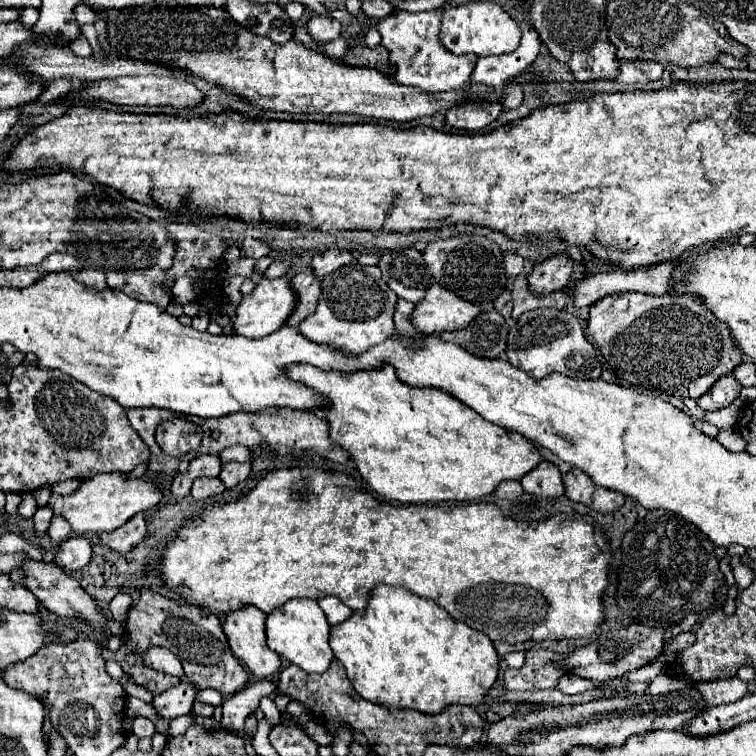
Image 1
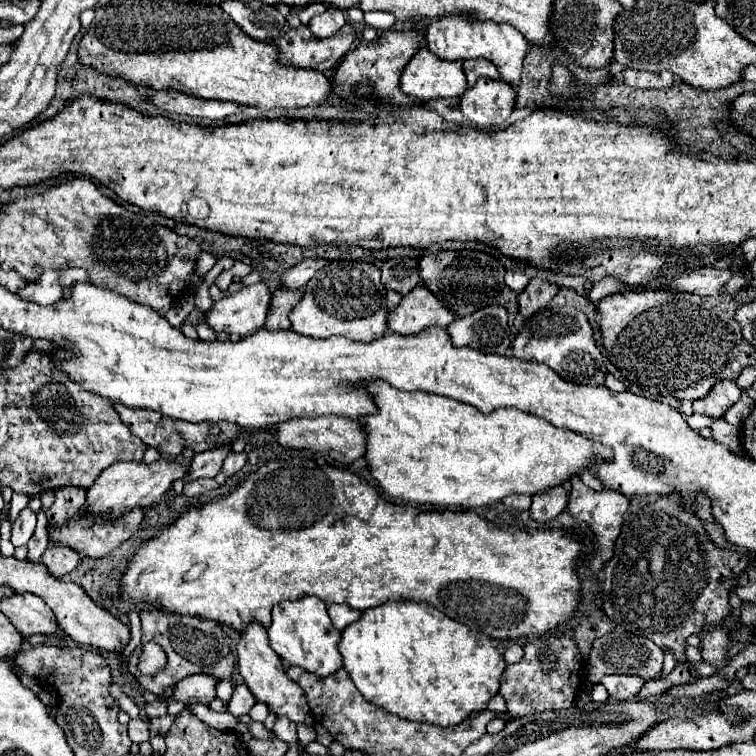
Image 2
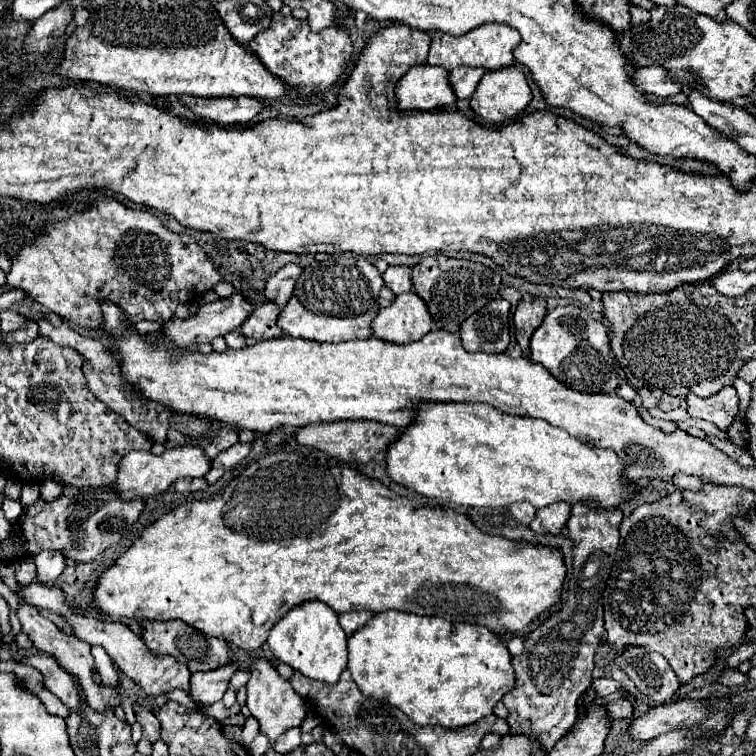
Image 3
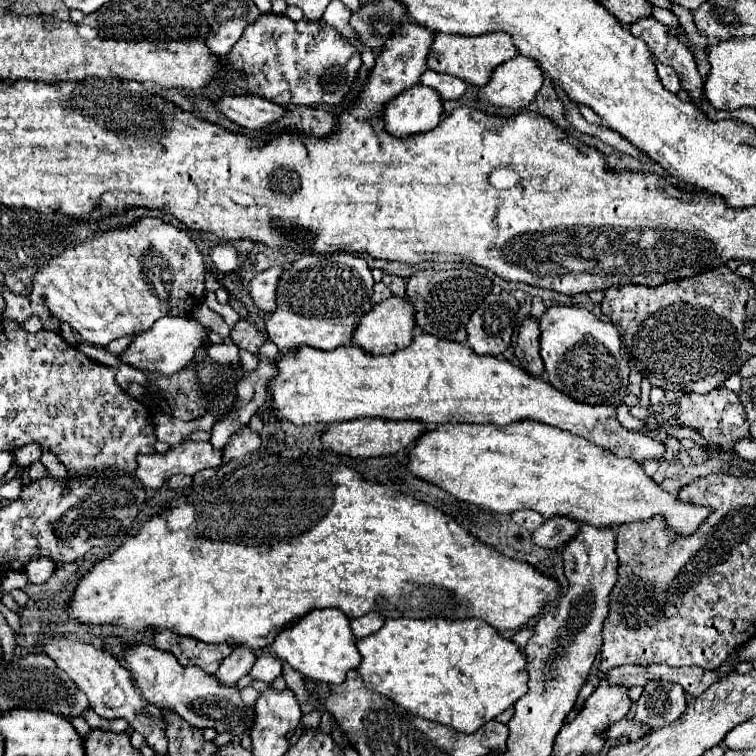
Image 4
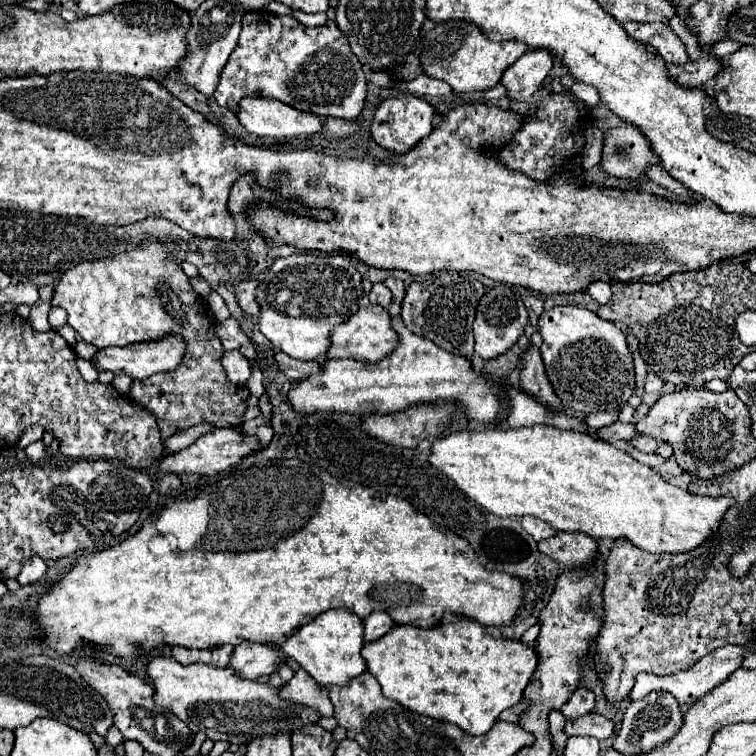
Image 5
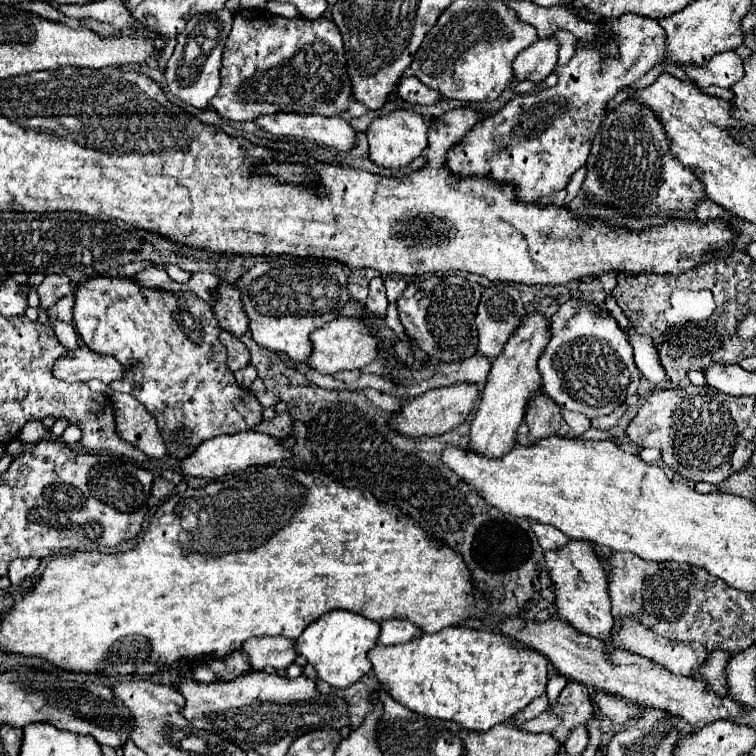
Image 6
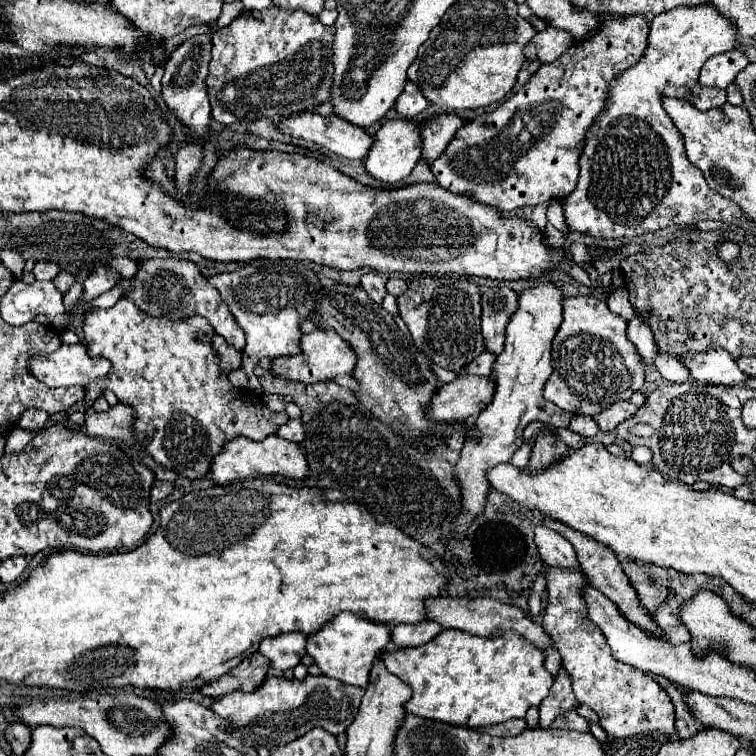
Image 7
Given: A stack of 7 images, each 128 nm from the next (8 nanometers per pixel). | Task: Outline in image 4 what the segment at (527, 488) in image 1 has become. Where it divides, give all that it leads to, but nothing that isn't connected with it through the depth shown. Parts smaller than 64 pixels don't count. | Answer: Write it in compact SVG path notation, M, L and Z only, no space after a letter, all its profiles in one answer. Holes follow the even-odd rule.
M552 518L546 520L534 534L532 534L532 542L536 542L542 548L562 548L564 544L568 544L574 536L578 534L578 524L574 520L568 518Z

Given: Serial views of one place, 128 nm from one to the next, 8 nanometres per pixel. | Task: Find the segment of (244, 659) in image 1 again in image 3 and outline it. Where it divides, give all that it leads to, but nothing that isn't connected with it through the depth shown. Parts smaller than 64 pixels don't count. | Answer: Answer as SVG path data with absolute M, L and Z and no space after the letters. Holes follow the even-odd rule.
M264 658L254 660L250 666L250 672L252 672L252 678L246 684L246 688L248 688L246 706L248 706L250 714L258 720L260 732L266 734L270 742L274 742L286 730L298 728L302 724L302 720L306 718L306 704L304 704L302 696L298 696L296 690L290 686L290 682L284 680L268 660L264 660Z

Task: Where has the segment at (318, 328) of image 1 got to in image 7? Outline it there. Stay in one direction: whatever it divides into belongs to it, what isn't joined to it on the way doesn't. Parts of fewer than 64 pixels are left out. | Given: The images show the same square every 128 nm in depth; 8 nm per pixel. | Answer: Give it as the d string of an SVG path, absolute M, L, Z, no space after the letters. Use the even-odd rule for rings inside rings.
M274 262L252 266L244 264L238 270L222 272L208 282L220 292L228 304L236 324L246 334L244 354L254 358L278 358L300 352L300 322L312 316L318 304L318 278L302 262Z

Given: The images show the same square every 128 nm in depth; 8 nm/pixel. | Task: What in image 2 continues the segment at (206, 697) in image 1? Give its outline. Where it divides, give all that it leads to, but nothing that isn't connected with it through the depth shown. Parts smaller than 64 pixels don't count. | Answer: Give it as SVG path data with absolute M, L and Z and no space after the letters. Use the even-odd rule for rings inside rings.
M220 680L218 682L218 698L220 700L224 700L224 702L228 702L230 700L230 696L232 696L232 692L234 692L234 680Z

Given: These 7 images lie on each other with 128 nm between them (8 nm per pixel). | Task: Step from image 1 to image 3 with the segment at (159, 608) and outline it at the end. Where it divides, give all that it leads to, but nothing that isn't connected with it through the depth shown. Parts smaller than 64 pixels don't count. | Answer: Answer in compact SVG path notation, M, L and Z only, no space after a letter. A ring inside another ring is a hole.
M142 620L140 624L142 624L142 640L148 644L148 648L152 652L164 652L164 654L170 654L170 656L178 658L180 662L184 662L190 668L192 674L220 668L220 666L224 666L232 660L232 650L224 640L208 638L202 632L196 632L194 628L184 624L182 620L172 620L172 622L170 620L168 622Z

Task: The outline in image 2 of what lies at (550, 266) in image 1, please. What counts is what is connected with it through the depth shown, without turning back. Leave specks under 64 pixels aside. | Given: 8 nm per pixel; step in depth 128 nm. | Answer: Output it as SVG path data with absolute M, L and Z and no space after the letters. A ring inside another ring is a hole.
M532 278L530 284L526 286L526 290L518 296L518 306L520 306L520 316L522 318L530 318L534 316L538 310L546 308L548 302L556 296L558 288L546 282L540 282L538 278Z

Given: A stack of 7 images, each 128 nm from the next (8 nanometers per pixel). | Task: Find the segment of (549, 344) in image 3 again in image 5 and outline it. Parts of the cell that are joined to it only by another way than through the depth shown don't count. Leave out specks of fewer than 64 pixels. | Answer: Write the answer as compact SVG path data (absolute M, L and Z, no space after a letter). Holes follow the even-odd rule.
M568 304L546 310L540 316L540 334L540 354L548 380L568 410L586 416L610 412L628 402L636 386L634 364L626 334L614 322L600 318L588 308Z

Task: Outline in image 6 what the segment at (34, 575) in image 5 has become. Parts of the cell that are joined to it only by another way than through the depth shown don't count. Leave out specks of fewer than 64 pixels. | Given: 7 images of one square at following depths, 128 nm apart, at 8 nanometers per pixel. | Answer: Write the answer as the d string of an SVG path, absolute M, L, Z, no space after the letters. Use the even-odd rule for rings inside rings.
M16 558L16 560L12 560L10 566L8 566L8 580L12 584L20 584L26 576L34 574L38 564L40 564L40 560L36 560L36 558Z

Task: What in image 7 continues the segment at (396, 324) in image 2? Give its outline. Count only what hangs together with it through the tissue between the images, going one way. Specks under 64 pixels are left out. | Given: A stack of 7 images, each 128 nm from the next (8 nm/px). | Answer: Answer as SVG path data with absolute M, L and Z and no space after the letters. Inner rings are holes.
M310 332L300 338L300 354L298 356L282 356L274 358L270 364L270 372L278 378L284 380L296 380L304 384L316 384L316 382L326 382L334 380L340 374L350 374L356 362L356 354L352 354L352 348L336 336L336 332Z

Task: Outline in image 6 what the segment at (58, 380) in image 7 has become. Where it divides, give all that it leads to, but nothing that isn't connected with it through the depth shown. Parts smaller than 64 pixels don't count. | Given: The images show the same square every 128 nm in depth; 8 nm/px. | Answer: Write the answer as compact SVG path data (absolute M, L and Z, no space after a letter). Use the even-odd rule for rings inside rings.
M86 346L66 352L52 366L52 374L64 382L88 382L92 378L110 384L124 378L124 368L114 356L100 356Z

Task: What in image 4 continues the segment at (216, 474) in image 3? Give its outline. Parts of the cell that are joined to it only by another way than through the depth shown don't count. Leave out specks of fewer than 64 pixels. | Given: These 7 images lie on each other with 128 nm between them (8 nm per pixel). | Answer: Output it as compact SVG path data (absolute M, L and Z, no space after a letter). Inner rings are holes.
M238 428L228 444L224 446L224 462L234 458L244 458L248 452L260 448L260 436L252 428Z

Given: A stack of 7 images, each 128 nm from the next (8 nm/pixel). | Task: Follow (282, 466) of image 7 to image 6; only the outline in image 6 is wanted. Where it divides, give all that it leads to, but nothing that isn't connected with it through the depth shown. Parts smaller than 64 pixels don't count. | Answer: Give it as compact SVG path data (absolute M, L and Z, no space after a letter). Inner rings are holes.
M238 432L238 434L220 434L212 440L206 440L196 452L184 460L182 470L188 476L202 476L202 478L220 478L224 474L234 474L248 466L266 466L270 462L288 460L292 454L282 446L280 440L262 432Z

